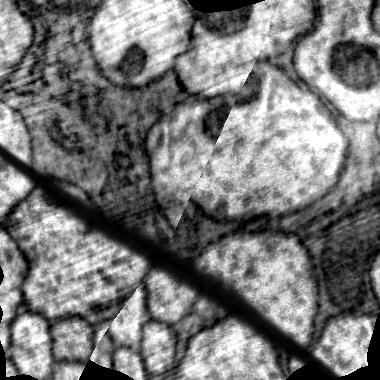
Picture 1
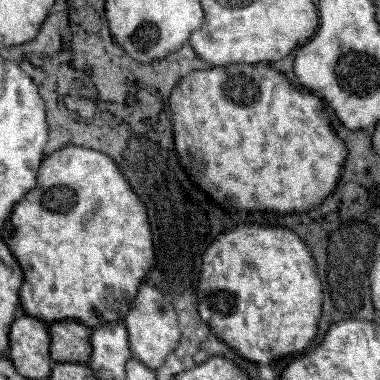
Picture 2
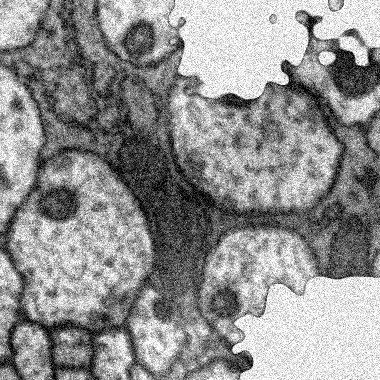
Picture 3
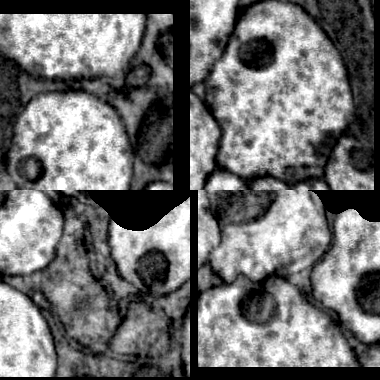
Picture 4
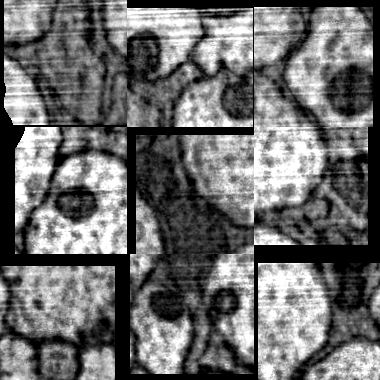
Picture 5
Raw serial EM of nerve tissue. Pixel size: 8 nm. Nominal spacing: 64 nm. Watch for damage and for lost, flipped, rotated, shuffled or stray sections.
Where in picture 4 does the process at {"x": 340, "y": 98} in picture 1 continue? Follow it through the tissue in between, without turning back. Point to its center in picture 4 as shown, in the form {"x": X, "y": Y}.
{"x": 372, "y": 278}

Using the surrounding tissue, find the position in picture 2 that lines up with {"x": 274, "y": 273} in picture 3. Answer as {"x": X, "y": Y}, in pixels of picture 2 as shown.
{"x": 274, "y": 276}

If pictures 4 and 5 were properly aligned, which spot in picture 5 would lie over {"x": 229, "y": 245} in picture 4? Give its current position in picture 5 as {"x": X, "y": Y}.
{"x": 212, "y": 37}

